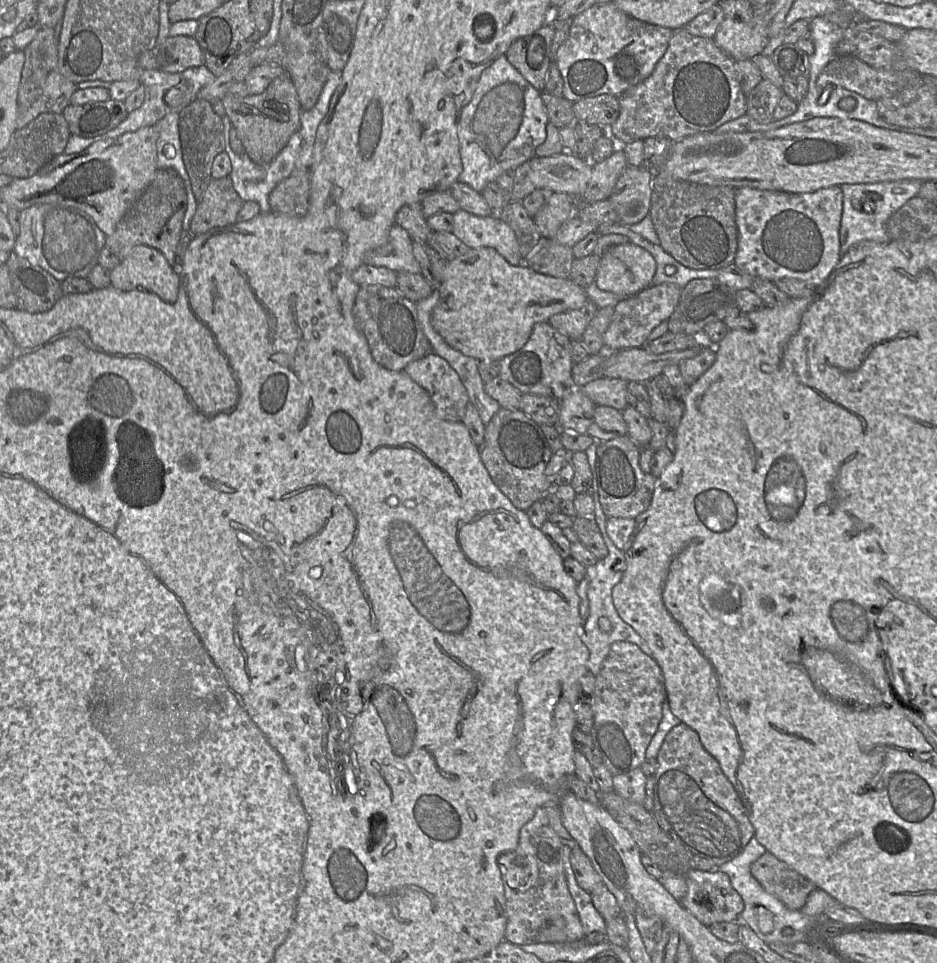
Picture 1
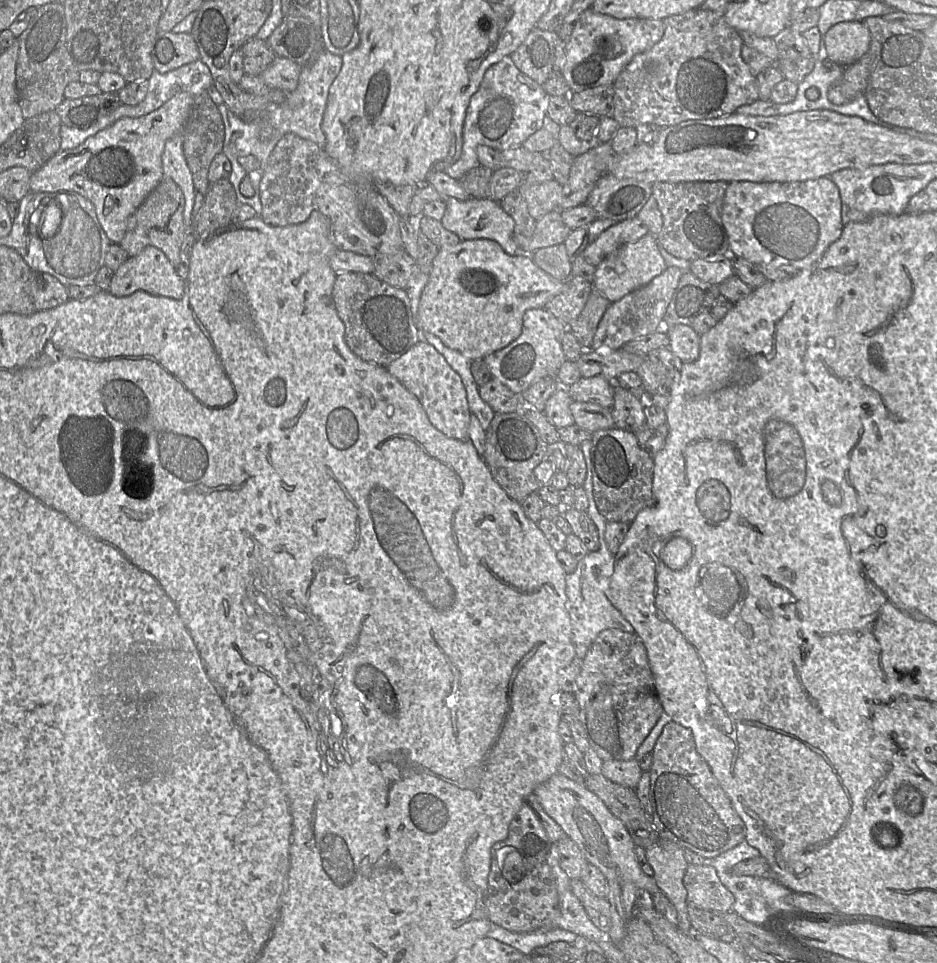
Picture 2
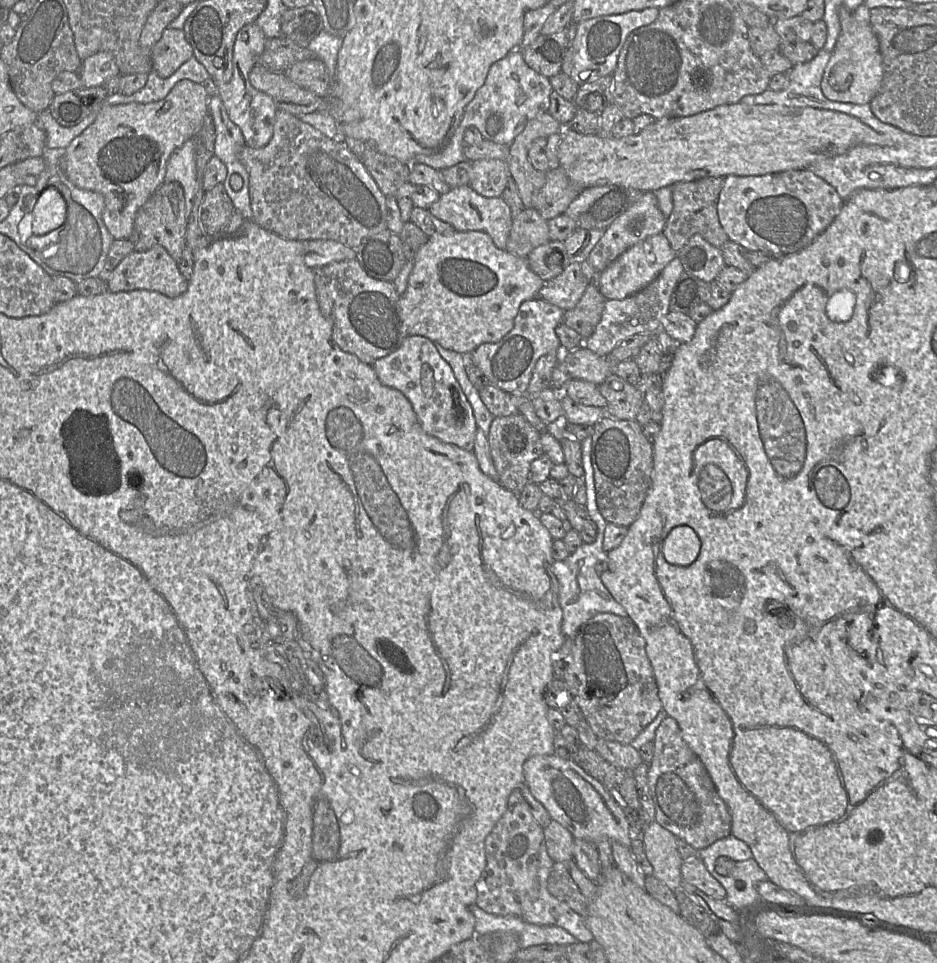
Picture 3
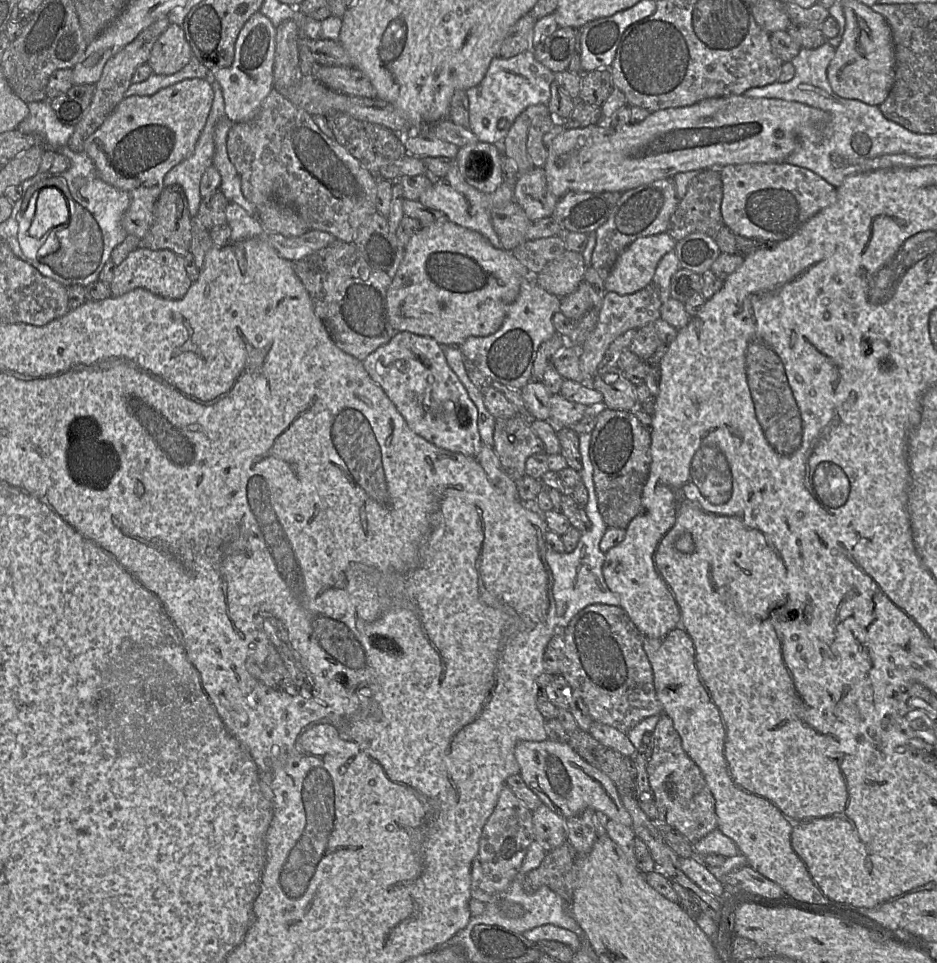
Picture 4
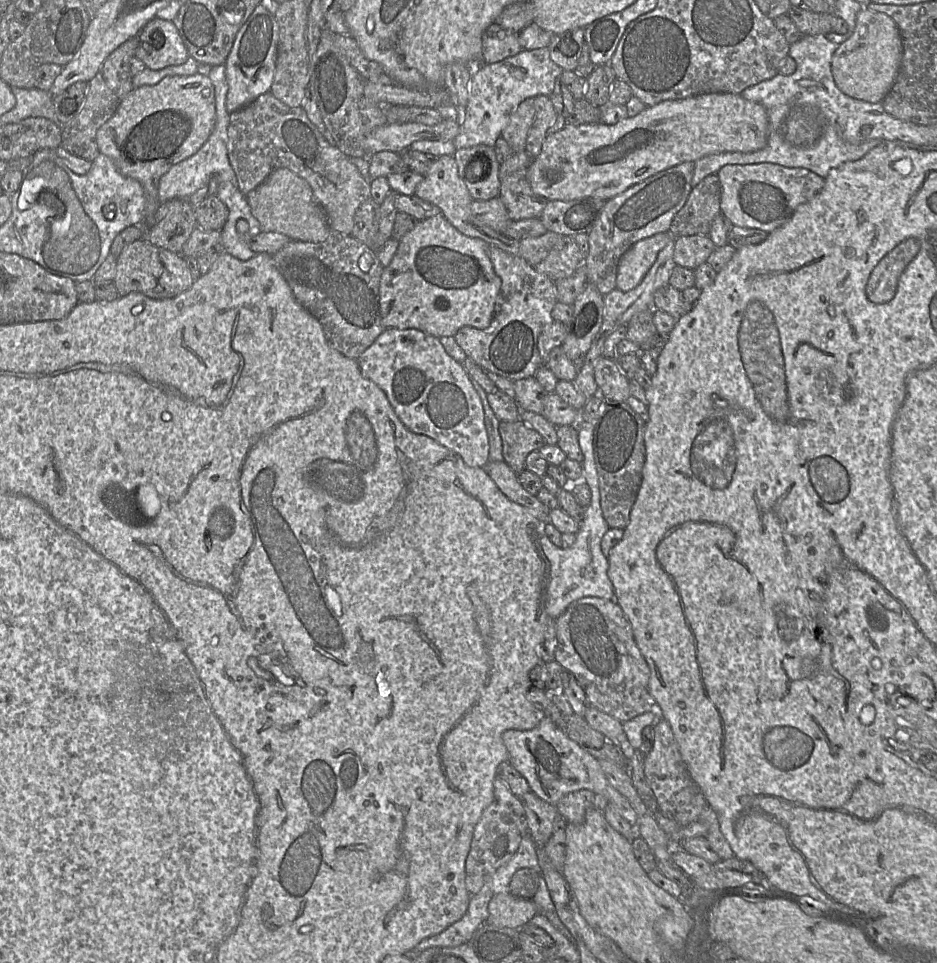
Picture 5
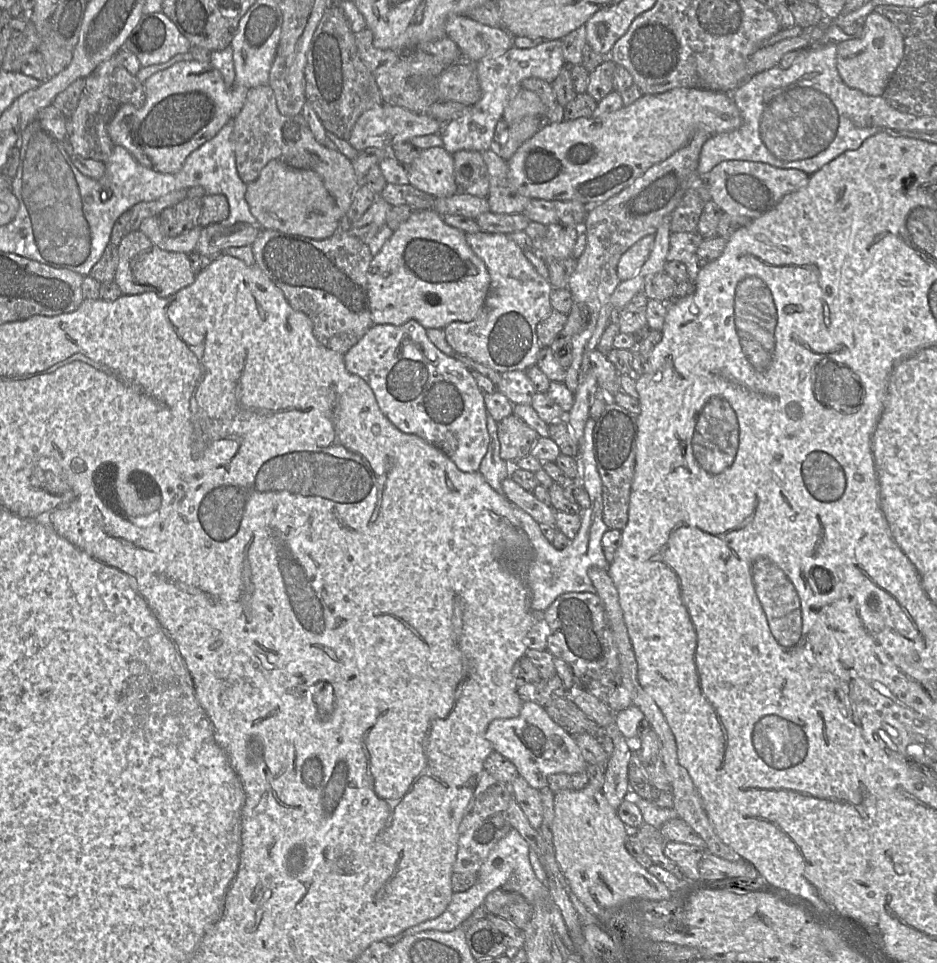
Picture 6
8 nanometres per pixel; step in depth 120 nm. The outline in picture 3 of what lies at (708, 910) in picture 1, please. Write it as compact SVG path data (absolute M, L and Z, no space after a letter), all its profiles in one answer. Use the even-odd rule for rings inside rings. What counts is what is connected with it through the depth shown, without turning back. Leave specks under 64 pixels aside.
M699 857L683 861L681 876L683 881L695 886L713 899L726 900L726 890L708 872L705 864Z

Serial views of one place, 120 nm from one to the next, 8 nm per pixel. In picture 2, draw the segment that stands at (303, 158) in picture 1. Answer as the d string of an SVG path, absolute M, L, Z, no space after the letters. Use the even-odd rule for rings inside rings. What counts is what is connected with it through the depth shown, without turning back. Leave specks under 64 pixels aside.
M323 49L321 52L316 54L311 61L302 66L303 68L297 88L294 91L287 93L286 100L282 104L279 104L279 106L271 107L266 116L256 116L253 120L243 120L240 117L236 116L233 112L228 110L228 120L231 124L231 129L234 130L231 141L228 141L227 146L225 145L225 152L229 156L229 161L232 165L232 170L228 180L232 184L234 189L238 189L239 191L241 182L245 178L250 179L251 184L254 188L254 195L251 197L251 204L249 204L249 206L251 206L255 210L257 217L261 217L262 214L262 204L260 201L259 192L260 182L266 168L268 158L274 147L276 146L277 142L285 134L294 133L303 139L316 143L322 148L325 147L326 137L322 129L322 121L324 117L324 112L327 107L330 87L335 78L338 76L342 67L342 63L342 56L333 54L326 49ZM249 155L254 156L259 161L261 166L259 169L246 170L244 167L242 167L242 165L238 161L238 158Z

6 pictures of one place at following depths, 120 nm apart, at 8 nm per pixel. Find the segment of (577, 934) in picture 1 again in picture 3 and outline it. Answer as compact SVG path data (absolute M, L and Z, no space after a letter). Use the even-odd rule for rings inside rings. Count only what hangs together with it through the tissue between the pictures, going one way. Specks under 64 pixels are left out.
M519 789L512 791L507 809L485 839L486 866L476 883L476 904L497 916L521 917L539 895L539 848L544 842L543 828L531 813Z

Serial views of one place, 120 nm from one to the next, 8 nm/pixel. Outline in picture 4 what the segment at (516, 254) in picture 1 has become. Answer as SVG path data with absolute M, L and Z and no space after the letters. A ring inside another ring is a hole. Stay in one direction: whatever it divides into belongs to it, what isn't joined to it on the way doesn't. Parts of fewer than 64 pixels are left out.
M455 164L444 178L433 182L432 186L419 197L418 201L428 208L444 213L452 223L480 233L489 240L493 247L501 249L501 241L491 222L491 212L495 208L514 201L513 185L502 182L494 193L482 193L464 181Z

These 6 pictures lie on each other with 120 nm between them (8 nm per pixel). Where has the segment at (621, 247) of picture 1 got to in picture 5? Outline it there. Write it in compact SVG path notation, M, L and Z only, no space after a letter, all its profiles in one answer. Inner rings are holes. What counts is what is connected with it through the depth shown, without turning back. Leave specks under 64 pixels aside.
M660 232L633 244L619 260L616 287L629 291L638 286L671 238L669 232Z

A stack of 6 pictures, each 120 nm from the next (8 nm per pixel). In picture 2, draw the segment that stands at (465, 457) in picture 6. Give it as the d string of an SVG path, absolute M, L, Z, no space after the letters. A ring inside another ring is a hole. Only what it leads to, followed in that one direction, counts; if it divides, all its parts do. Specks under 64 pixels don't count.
M419 341L386 367L421 403L432 425L449 438L470 441L470 409L466 389L459 374L429 343Z

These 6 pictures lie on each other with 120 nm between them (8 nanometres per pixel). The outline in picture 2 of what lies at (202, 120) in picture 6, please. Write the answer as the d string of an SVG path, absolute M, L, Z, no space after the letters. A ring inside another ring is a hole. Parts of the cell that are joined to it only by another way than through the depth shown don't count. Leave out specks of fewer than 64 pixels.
M188 92L176 94L159 109L137 118L121 118L89 137L76 148L57 152L30 179L30 192L75 192L94 205L97 219L111 243L119 244L126 233L129 217L164 178L162 155L166 142L180 132L187 121L195 97Z

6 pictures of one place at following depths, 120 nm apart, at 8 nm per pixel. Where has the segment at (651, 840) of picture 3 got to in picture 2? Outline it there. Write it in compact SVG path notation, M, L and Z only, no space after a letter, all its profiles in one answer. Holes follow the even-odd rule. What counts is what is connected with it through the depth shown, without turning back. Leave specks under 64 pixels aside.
M665 838L645 849L648 863L654 870L654 879L659 889L675 905L679 922L678 928L686 935L694 935L688 914L687 890L683 879L688 868L684 849L681 845Z

